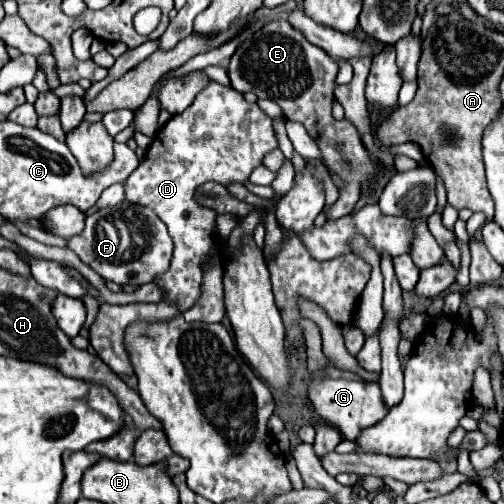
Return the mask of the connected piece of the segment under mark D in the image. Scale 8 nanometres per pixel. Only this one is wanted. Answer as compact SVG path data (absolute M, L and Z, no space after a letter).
M210 82L196 100L182 112L172 116L156 134L144 162L126 178L126 200L150 206L168 226L174 240L174 258L170 270L154 282L164 290L164 298L188 310L200 298L202 264L210 258L216 244L216 212L202 208L194 200L194 190L214 180L218 184L244 184L250 172L262 164L262 158L278 148L272 118L258 104L244 100L234 88Z

